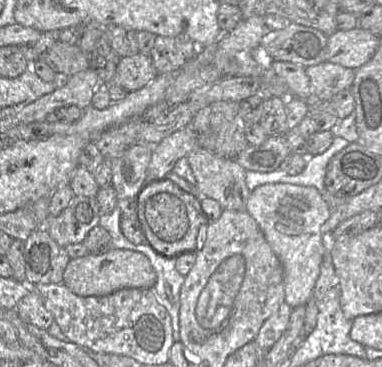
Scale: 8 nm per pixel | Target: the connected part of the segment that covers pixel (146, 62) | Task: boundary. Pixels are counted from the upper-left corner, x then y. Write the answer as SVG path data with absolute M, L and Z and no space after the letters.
M138 52L120 57L112 82L131 92L152 82L158 74L150 54Z

